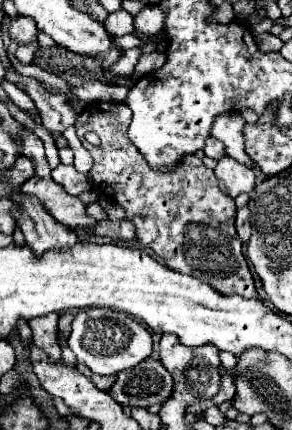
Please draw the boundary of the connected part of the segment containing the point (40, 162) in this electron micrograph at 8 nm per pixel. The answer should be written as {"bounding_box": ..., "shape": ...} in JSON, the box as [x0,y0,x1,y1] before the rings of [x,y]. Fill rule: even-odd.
{"bounding_box":[19,130,51,178],"shape":[[[21,130],[19,132],[19,140],[23,144],[23,156],[31,158],[33,164],[35,164],[35,174],[41,176],[41,178],[47,178],[51,176],[51,168],[47,164],[47,158],[45,158],[45,148],[43,148],[43,142],[31,132],[31,130]]]}

